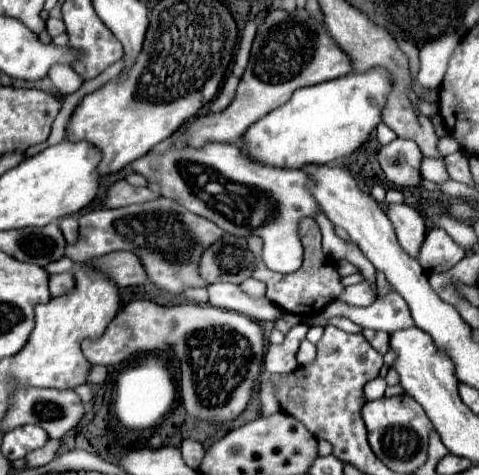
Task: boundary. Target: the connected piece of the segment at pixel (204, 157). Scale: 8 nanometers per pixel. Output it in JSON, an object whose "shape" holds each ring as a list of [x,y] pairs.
{"shape":[[[206,144],[204,148],[176,146],[162,154],[146,154],[132,164],[146,180],[154,182],[162,196],[180,202],[186,210],[210,218],[228,234],[260,236],[264,240],[264,264],[280,274],[298,270],[302,242],[298,226],[302,218],[322,214],[310,194],[310,176],[304,170],[272,168],[252,162],[236,144]]]}

